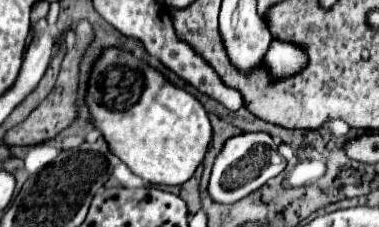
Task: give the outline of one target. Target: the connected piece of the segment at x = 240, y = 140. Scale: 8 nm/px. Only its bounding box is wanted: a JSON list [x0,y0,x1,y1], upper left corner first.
[209,132,287,204]

